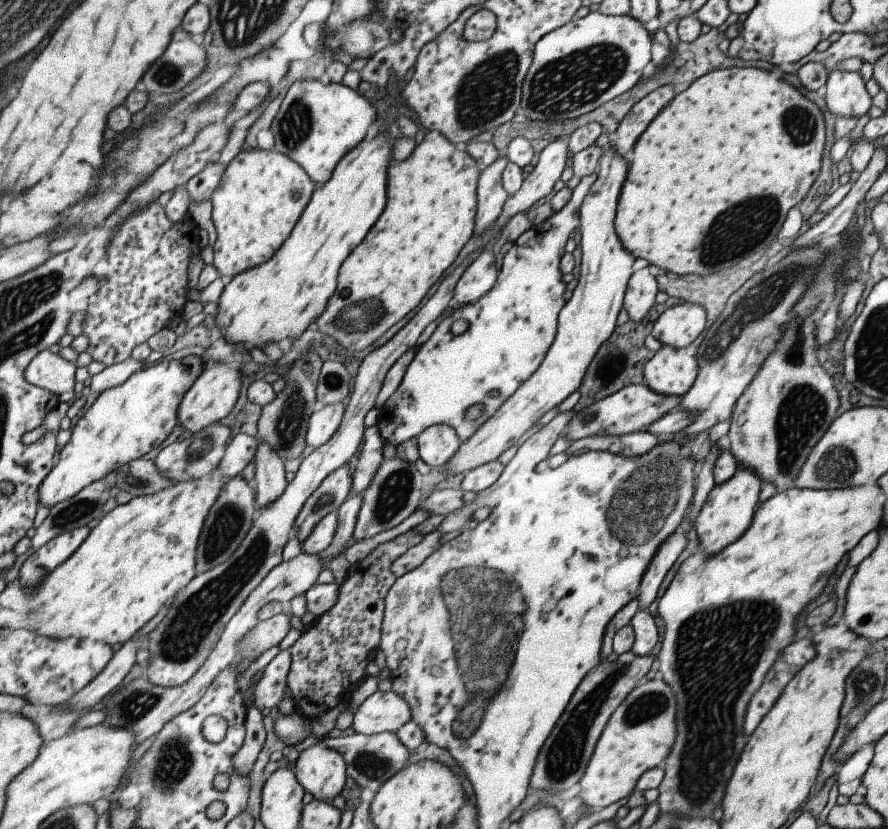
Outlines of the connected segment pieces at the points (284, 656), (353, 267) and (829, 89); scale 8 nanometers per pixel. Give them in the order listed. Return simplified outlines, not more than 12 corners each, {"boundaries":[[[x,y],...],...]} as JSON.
{"boundaries":[[[288,650],[264,667],[253,706],[273,709],[285,697]],[[428,131],[317,317],[368,349],[474,234],[480,171]],[[829,72],[825,107],[859,119],[872,106],[858,72]]]}

